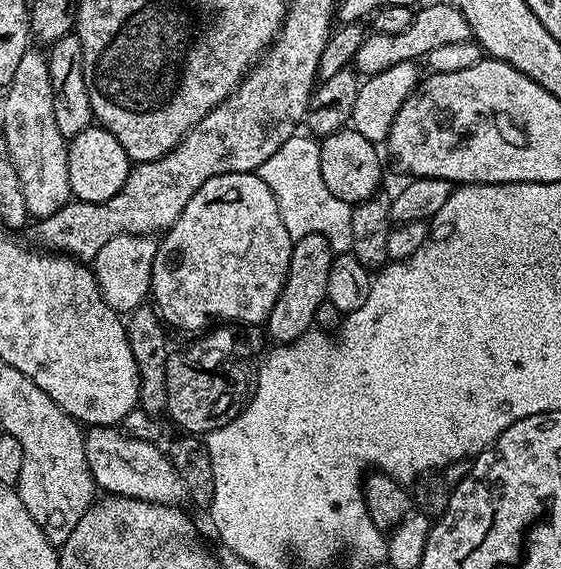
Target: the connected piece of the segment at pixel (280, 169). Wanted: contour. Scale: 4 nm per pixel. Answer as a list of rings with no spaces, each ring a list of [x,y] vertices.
[[[295,134],[278,151],[260,165],[256,173],[270,188],[279,206],[279,214],[289,235],[295,240],[321,232],[330,243],[333,253],[351,253],[351,203],[339,200],[322,177],[319,143],[309,135]]]

